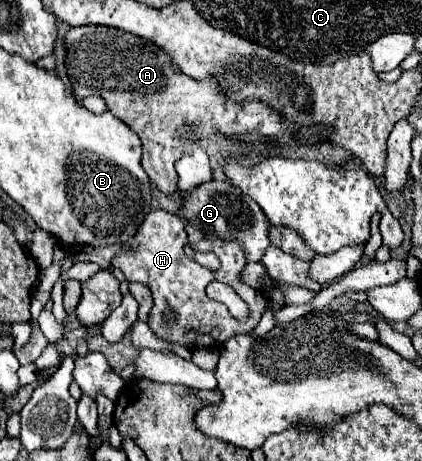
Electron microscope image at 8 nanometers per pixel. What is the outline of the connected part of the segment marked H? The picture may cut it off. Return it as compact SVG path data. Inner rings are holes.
M154 209L146 215L146 219L138 227L136 235L132 239L128 239L126 243L122 243L124 251L120 251L118 255L112 257L112 267L122 269L126 279L138 281L138 283L144 283L150 287L150 291L154 295L150 327L154 329L154 333L168 341L180 343L188 349L216 347L216 345L220 347L232 335L250 333L258 325L262 311L266 309L266 301L260 291L256 291L240 281L240 271L246 265L240 245L236 245L236 241L222 241L222 239L202 239L196 245L192 245L194 251L202 251L202 253L212 251L218 255L220 269L210 271L186 255L186 251L184 251L186 243L188 243L188 239L186 239L186 231L184 231L184 221L180 221L180 217L176 217L174 213ZM212 281L228 283L246 301L246 305L250 309L246 321L238 321L236 317L230 315L226 305L212 301L206 295L206 285ZM168 309L174 313L174 319L170 319L170 321L166 319Z

